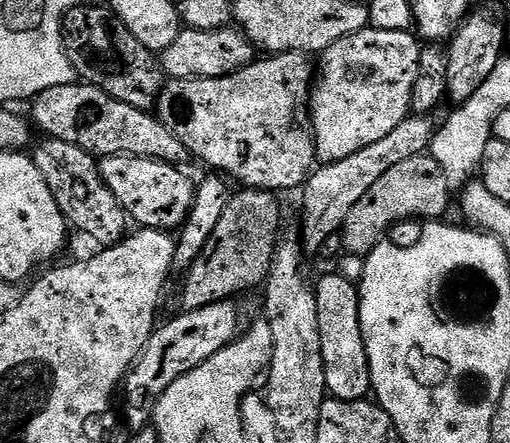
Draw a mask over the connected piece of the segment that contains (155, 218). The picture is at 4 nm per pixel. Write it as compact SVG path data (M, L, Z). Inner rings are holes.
M105 156L98 161L99 177L104 186L112 192L118 207L127 211L139 228L157 228L160 230L175 230L186 221L191 204L195 201L196 185L183 172L174 168L174 163L162 160L146 160L136 156Z

